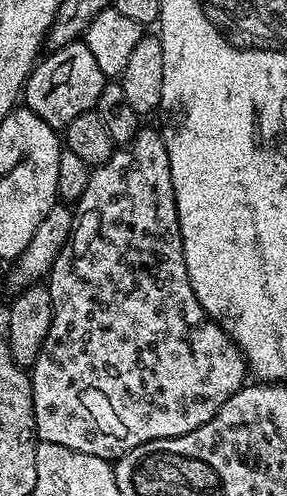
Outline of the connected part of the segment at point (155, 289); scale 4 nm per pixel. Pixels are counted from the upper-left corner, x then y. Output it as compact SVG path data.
M141 126L138 134L130 142L117 146L101 167L91 168L88 184L78 200L78 207L84 212L75 216L72 235L46 276L46 286L52 302L50 333L46 333L46 341L30 368L36 438L41 443L66 445L66 449L78 449L78 453L90 453L94 457L115 461L143 443L182 437L206 425L206 421L210 421L210 417L214 417L214 413L218 413L218 409L226 405L231 395L245 386L246 364L240 347L206 314L190 285L182 233L178 225L178 209L174 201L174 181L170 177L170 157L166 153L164 139L155 126Z

